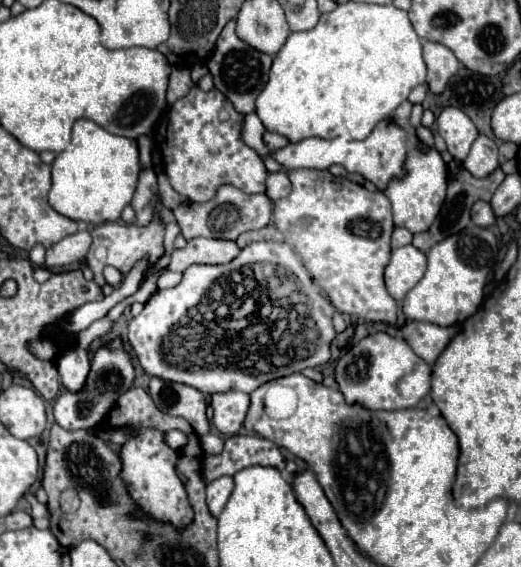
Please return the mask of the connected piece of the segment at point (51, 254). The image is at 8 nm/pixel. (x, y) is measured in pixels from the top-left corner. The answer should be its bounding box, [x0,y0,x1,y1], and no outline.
[46,229,92,267]

